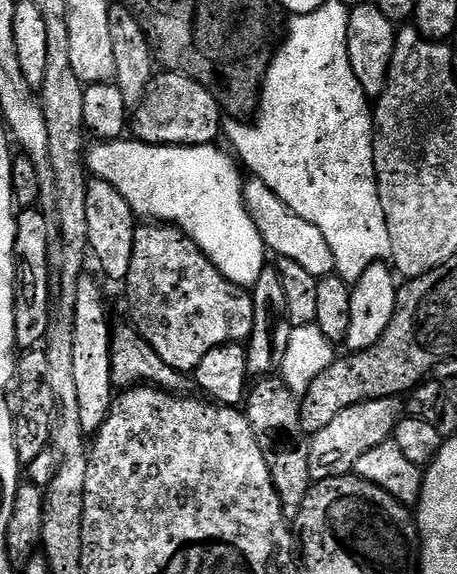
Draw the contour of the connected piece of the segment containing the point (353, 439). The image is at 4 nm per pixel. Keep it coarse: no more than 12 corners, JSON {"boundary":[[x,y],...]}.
{"boundary":[[399,397],[342,408],[307,443],[313,483],[391,439]]}

